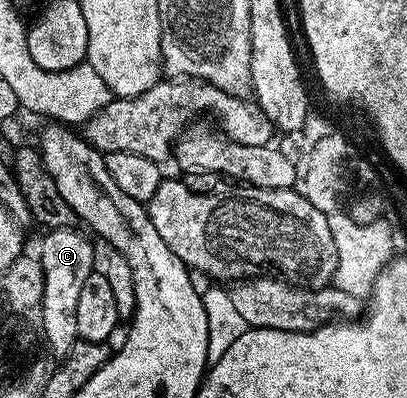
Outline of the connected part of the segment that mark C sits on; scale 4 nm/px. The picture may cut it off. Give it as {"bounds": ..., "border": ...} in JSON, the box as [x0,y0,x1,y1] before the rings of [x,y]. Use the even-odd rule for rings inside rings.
{"bounds":[42,227,94,357],"border":[[[77,227],[55,228],[45,233],[42,240],[42,273],[44,274],[44,292],[42,298],[42,335],[46,347],[55,357],[68,355],[72,346],[79,341],[76,330],[76,306],[80,299],[80,290],[84,287],[84,278],[94,270],[94,243],[85,231],[77,232]]]}

